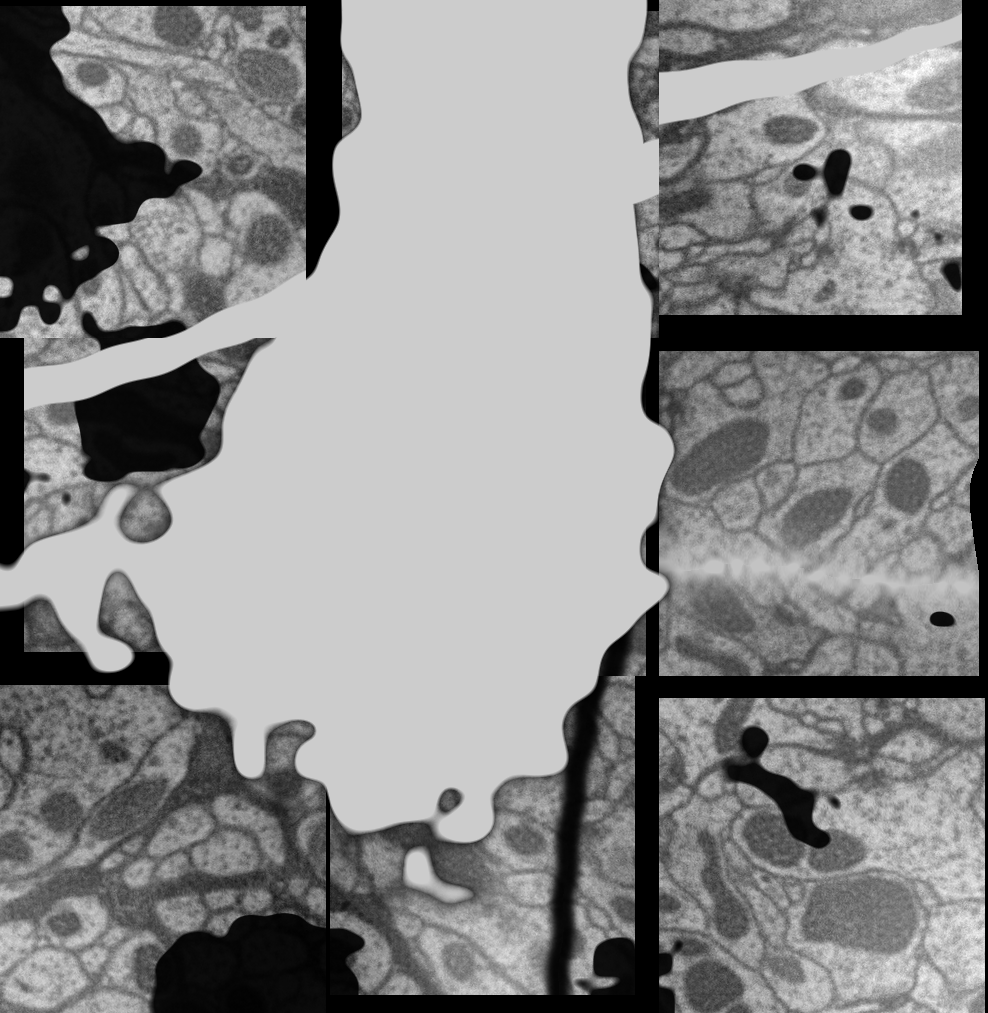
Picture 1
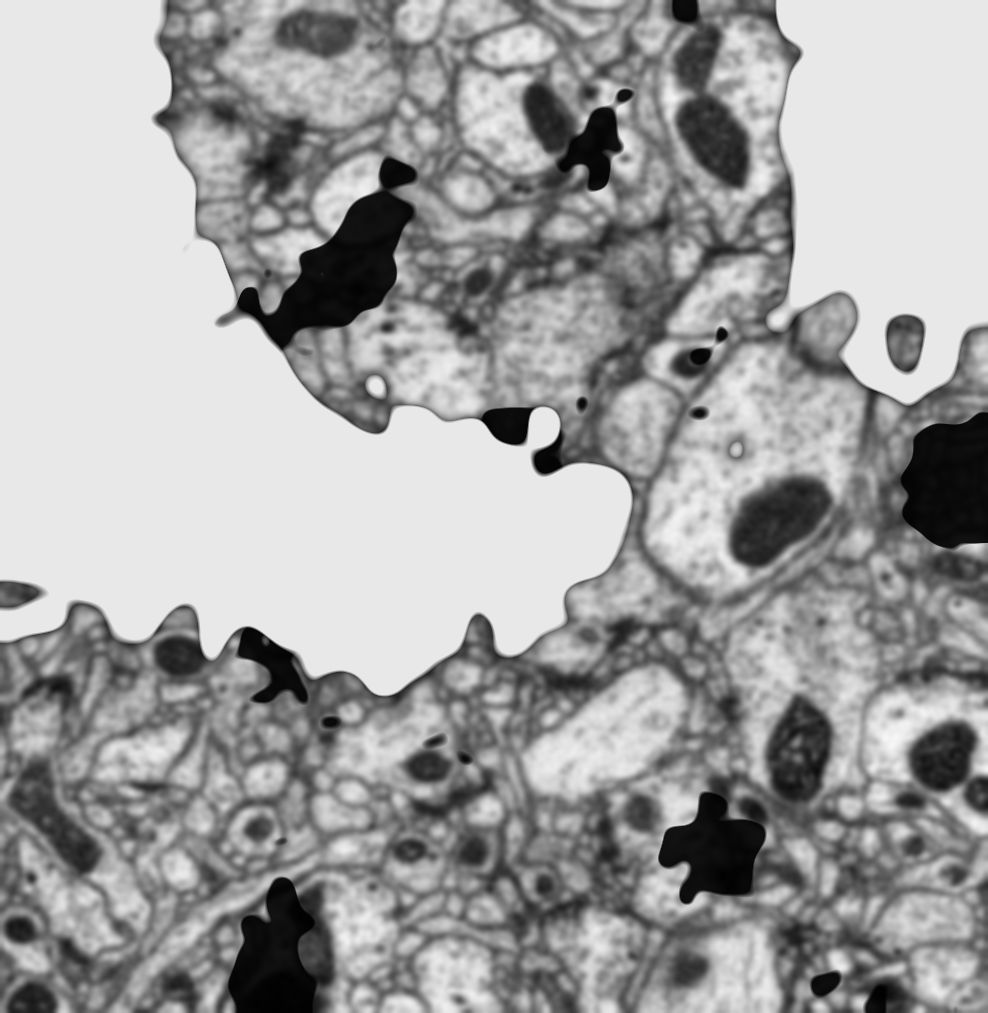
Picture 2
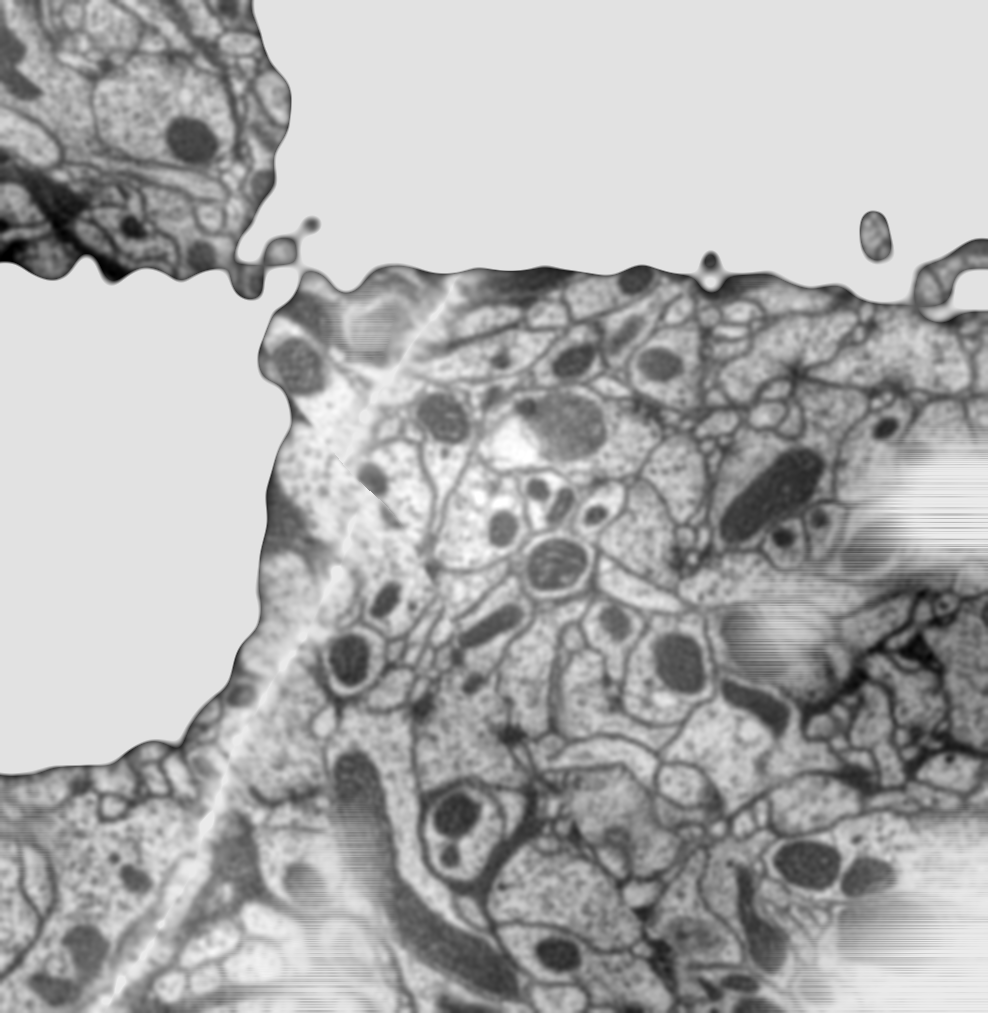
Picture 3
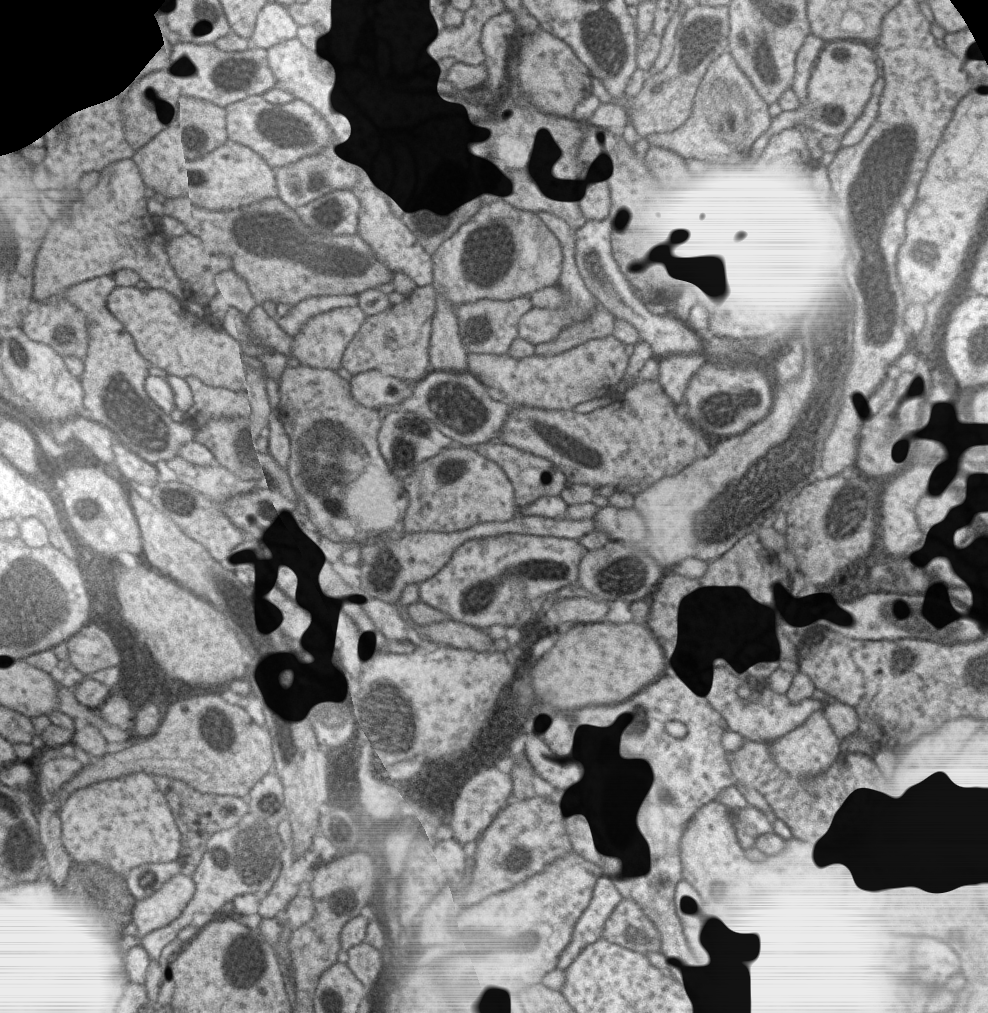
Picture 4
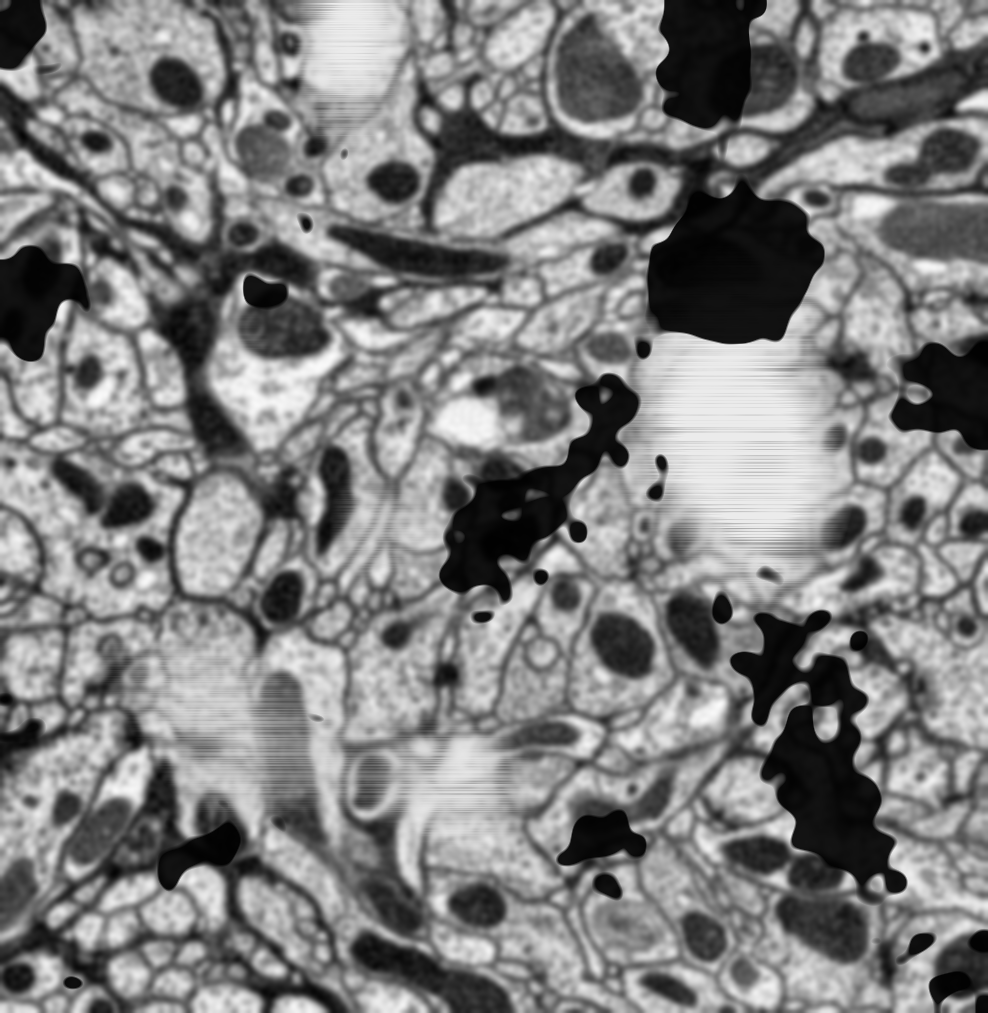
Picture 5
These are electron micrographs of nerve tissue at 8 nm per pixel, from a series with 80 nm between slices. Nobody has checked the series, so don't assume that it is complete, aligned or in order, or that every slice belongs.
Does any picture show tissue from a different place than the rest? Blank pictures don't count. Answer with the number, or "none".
2

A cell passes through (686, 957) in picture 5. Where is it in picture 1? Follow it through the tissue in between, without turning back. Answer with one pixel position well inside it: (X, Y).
(695, 862)

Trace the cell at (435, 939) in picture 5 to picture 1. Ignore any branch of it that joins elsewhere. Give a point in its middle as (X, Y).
(528, 888)

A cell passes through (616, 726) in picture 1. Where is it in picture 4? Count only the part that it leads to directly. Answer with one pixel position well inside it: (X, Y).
(595, 203)

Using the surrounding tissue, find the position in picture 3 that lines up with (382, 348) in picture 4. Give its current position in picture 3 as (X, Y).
(639, 522)

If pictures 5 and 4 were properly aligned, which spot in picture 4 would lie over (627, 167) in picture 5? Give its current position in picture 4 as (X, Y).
(87, 533)

